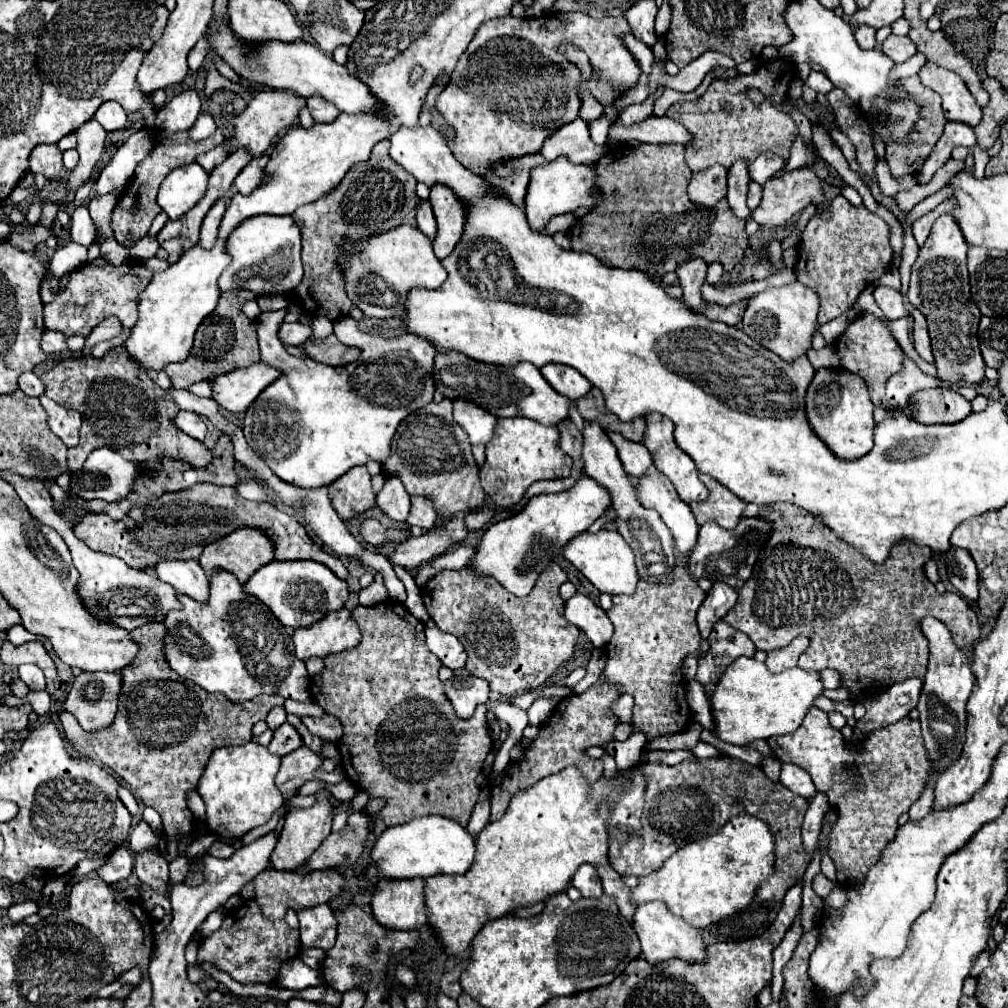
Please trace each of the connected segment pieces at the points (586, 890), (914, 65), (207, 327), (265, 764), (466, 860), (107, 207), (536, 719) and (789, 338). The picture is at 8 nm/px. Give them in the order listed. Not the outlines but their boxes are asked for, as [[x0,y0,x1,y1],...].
[[571,865,603,897],[890,53,926,81],[165,289,259,389],[197,741,283,837],[367,815,475,883],[89,193,119,237],[527,699,557,725],[741,281,819,361]]

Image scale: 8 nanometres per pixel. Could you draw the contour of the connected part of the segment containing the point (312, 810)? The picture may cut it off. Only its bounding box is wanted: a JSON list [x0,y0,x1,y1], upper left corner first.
[271,789,335,871]

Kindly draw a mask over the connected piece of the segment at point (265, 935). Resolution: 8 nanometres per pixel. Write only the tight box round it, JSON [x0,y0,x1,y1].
[197,899,299,983]

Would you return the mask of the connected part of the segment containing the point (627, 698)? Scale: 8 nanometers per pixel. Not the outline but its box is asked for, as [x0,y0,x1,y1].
[611,695,631,723]

